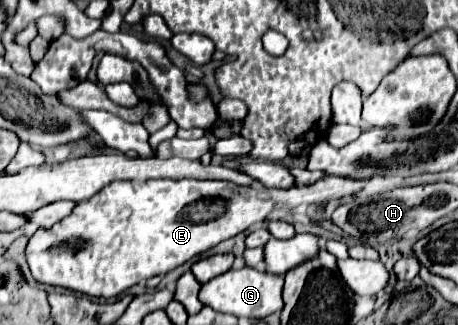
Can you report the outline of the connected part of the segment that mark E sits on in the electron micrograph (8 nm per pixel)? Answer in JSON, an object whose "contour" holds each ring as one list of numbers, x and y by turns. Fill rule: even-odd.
{"contour":[[153,179,113,181,51,229,37,229,27,245,27,263,39,283,59,285,89,297,111,299,129,287,173,271,217,243,247,231,277,209,301,209,311,203,341,199,361,189,353,179,319,179,307,187,267,191,229,181]]}

